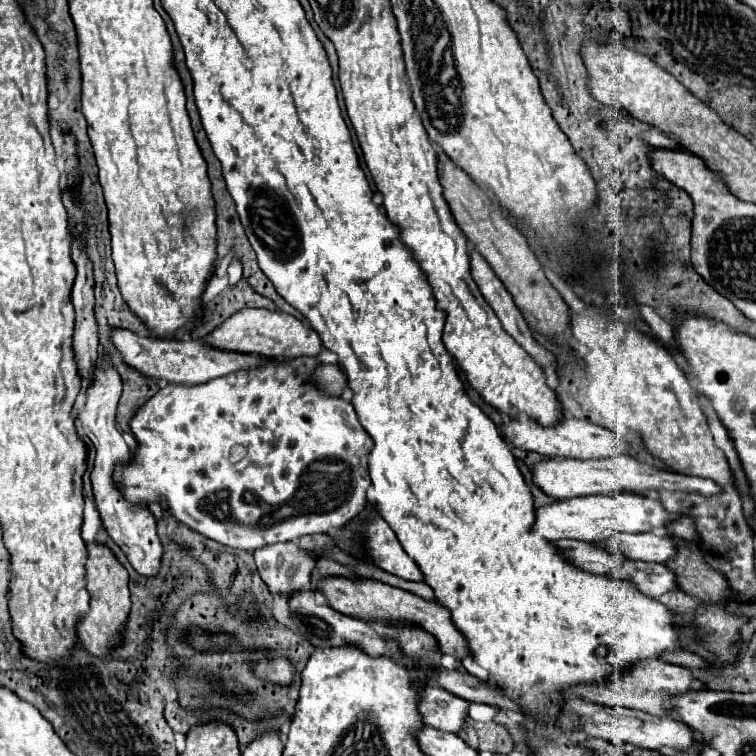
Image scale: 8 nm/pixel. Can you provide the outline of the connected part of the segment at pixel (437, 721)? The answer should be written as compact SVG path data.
M425 686L419 712L423 714L423 722L427 726L433 726L441 732L459 734L469 714L469 702L439 686Z

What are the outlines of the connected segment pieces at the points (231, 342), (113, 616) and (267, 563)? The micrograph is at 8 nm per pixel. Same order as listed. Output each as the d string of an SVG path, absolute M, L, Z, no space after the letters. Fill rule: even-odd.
M243 308L231 318L227 318L221 326L217 326L211 332L211 338L207 340L213 346L219 346L223 350L237 350L237 352L255 352L263 356L275 356L275 358L299 358L299 356L319 356L325 346L319 338L319 334L307 326L305 322L297 320L291 314L279 312L279 310L265 310L265 308Z
M99 542L87 544L87 564L85 564L85 580L87 580L87 592L91 596L89 612L77 622L77 636L85 650L91 650L93 656L105 658L109 648L117 644L117 634L121 632L121 626L125 624L125 618L129 614L131 602L129 602L129 588L127 588L127 570L117 560L111 548Z
M275 544L255 550L255 564L263 582L273 594L289 594L309 588L309 574L315 558L297 544Z

